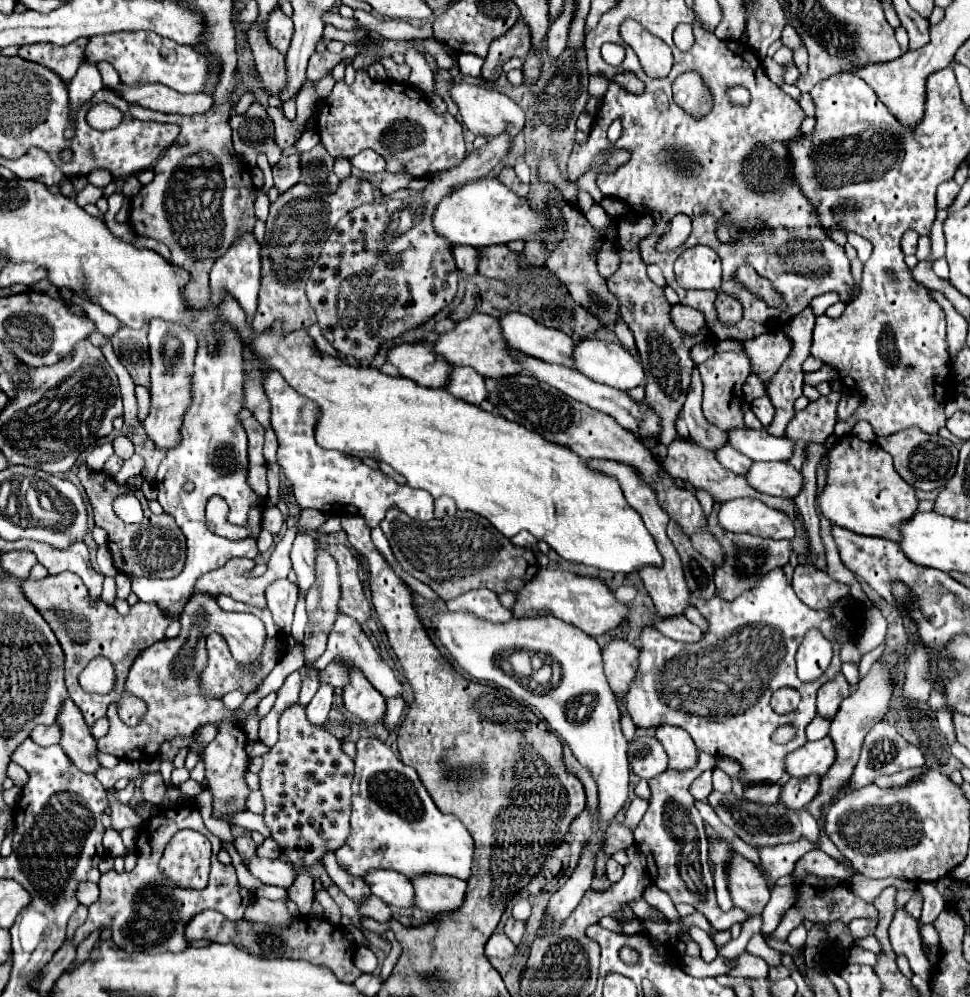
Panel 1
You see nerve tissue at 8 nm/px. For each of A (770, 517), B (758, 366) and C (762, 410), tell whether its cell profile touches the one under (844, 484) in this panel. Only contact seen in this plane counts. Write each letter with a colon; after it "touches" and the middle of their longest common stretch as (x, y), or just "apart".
A: apart
B: apart
C: apart

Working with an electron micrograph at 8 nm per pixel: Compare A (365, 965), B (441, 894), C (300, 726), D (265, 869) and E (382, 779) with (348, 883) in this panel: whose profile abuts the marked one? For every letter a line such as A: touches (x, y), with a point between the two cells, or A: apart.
A: apart
B: apart
C: touches (325, 853)
D: apart
E: touches (344, 868)

